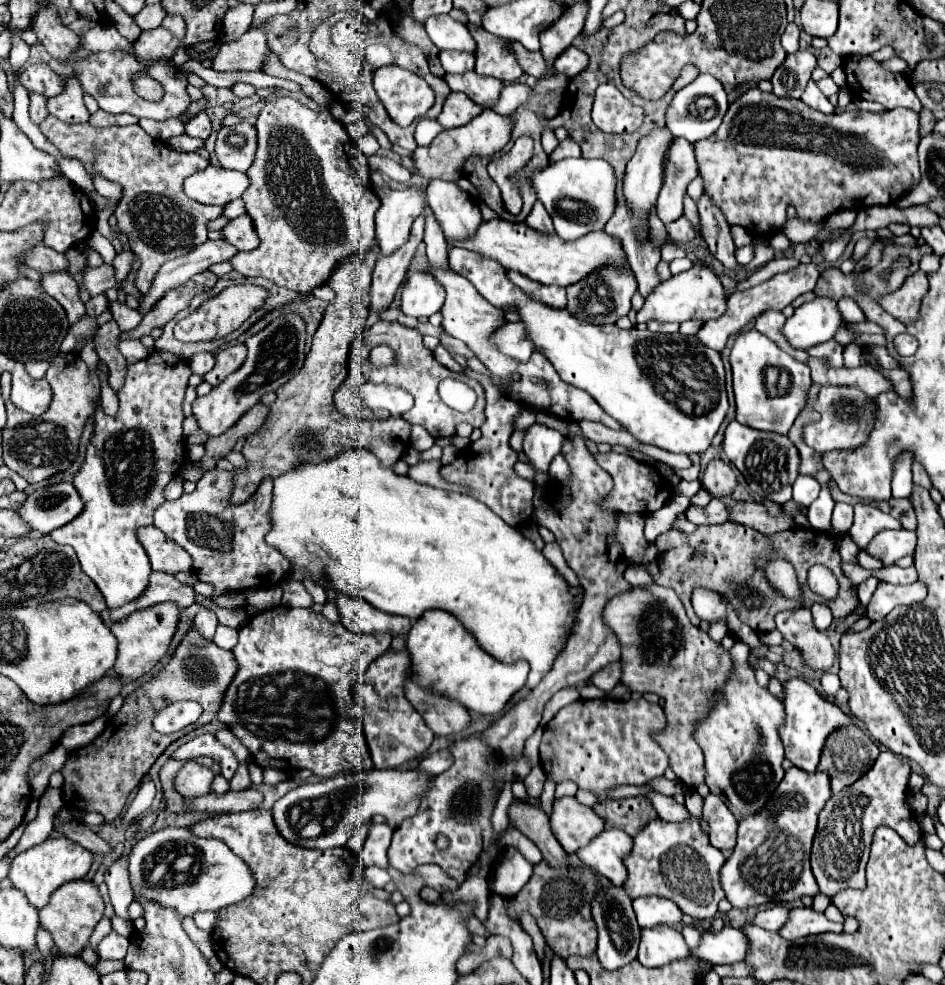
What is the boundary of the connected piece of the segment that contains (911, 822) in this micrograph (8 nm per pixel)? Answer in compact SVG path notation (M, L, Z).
M880 752L874 766L856 784L832 794L828 804L820 812L818 830L812 844L812 872L822 894L832 898L844 888L866 888L866 862L870 854L872 834L878 826L896 830L908 844L916 844L922 838L918 822L906 804L910 778L910 762L892 752Z

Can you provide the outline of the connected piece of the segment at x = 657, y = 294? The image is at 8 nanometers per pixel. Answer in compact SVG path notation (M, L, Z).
M694 264L690 270L672 276L670 280L662 282L648 298L642 310L636 314L636 322L647 323L648 320L658 322L684 322L684 320L716 320L726 312L726 294L720 278L714 274L710 266Z

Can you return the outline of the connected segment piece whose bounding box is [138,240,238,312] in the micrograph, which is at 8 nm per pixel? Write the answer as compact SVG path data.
M206 240L186 256L166 262L154 276L150 292L142 294L138 312L148 312L168 290L186 284L192 276L208 270L216 262L230 260L238 250L224 240Z

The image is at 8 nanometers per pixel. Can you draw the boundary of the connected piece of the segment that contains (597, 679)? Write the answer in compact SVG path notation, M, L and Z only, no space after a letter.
M620 662L608 664L606 668L602 668L600 672L596 672L596 674L590 678L590 684L594 684L596 688L600 688L600 690L604 690L604 692L612 690L618 682L620 682Z

